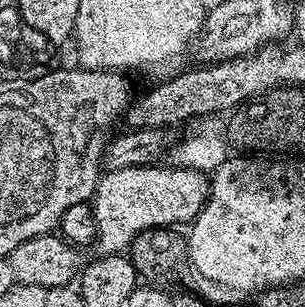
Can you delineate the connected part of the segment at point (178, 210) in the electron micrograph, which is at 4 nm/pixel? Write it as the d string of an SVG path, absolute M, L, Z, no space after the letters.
M136 166L112 172L104 171L89 203L95 219L94 243L103 254L123 254L131 243L150 228L166 229L167 224L191 223L207 200L210 181L193 168Z

